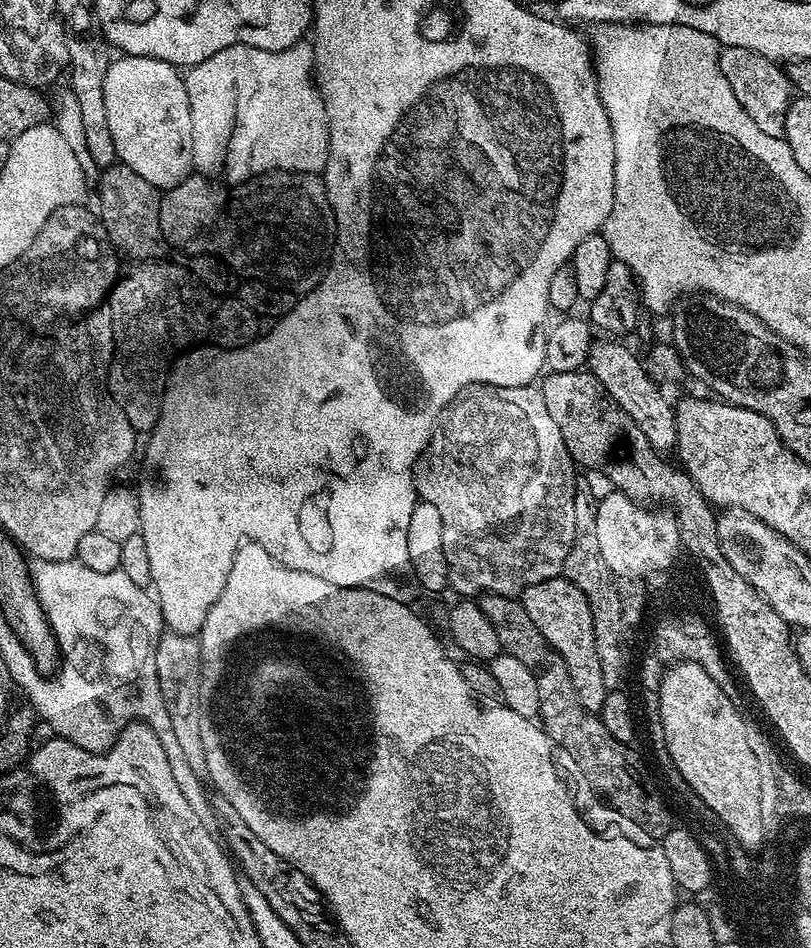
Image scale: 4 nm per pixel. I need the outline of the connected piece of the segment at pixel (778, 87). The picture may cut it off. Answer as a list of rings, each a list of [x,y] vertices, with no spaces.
[[[729,47],[720,49],[720,69],[722,74],[726,74],[726,82],[730,82],[730,90],[734,90],[746,114],[750,114],[750,118],[754,118],[766,134],[783,137],[786,110],[794,99],[794,89],[787,71],[775,60],[768,60],[748,49]]]

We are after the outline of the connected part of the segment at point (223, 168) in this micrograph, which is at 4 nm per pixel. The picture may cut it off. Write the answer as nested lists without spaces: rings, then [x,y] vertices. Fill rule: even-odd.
[[[301,42],[277,52],[235,44],[187,69],[184,85],[190,98],[194,138],[192,167],[199,175],[231,186],[265,172],[323,173],[328,161],[328,119],[324,99],[316,86],[311,43]]]

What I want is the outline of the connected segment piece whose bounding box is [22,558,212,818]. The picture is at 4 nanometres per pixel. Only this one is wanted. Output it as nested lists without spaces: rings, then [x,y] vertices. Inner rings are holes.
[[[73,558],[71,560],[38,560],[38,559],[33,559],[31,561],[31,563],[32,563],[32,568],[30,567],[30,579],[32,582],[32,586],[36,590],[36,597],[38,598],[38,602],[42,606],[42,610],[44,611],[45,619],[48,620],[48,625],[51,628],[52,635],[55,637],[56,646],[57,646],[57,649],[58,649],[58,652],[60,655],[59,660],[58,660],[58,671],[55,673],[54,678],[41,679],[41,680],[44,680],[41,682],[41,684],[28,684],[27,685],[25,683],[23,685],[22,691],[23,691],[24,695],[28,697],[28,702],[29,702],[31,711],[33,711],[33,710],[36,711],[37,714],[40,715],[41,718],[44,719],[45,722],[48,723],[49,726],[52,727],[54,731],[56,731],[53,733],[55,733],[55,735],[57,737],[59,737],[59,739],[69,740],[71,742],[71,744],[73,744],[74,746],[78,746],[79,748],[81,748],[82,750],[86,750],[87,752],[105,752],[105,750],[112,747],[112,743],[116,741],[116,737],[119,736],[120,731],[123,728],[125,728],[125,726],[127,726],[127,724],[133,723],[133,721],[143,722],[145,724],[148,724],[150,730],[152,730],[154,732],[154,734],[156,735],[156,737],[158,738],[158,742],[162,742],[162,750],[166,750],[166,758],[170,762],[170,770],[174,770],[174,782],[178,782],[178,790],[182,790],[183,796],[186,797],[186,802],[190,802],[190,810],[194,810],[194,814],[198,814],[202,818],[208,818],[208,815],[210,815],[212,812],[212,808],[210,805],[208,805],[207,794],[204,793],[205,785],[202,783],[202,780],[201,780],[202,785],[200,785],[200,780],[198,777],[196,777],[195,770],[192,769],[192,766],[194,766],[193,761],[191,759],[189,759],[185,754],[182,754],[181,743],[178,742],[177,735],[174,734],[174,726],[172,725],[173,716],[170,713],[170,711],[168,711],[166,708],[166,702],[163,701],[163,692],[159,686],[158,669],[155,666],[155,648],[158,646],[158,642],[159,642],[159,638],[160,638],[161,633],[164,632],[165,628],[166,628],[166,625],[164,623],[164,616],[163,616],[163,614],[160,613],[159,603],[157,603],[157,601],[155,599],[153,599],[153,597],[151,595],[149,595],[149,593],[147,591],[145,591],[145,589],[139,588],[138,586],[134,586],[134,582],[130,582],[130,578],[126,578],[126,574],[122,571],[119,571],[119,570],[111,572],[110,574],[98,574],[98,570],[86,570],[86,566],[82,566],[81,564],[79,564],[79,562],[75,558]]]

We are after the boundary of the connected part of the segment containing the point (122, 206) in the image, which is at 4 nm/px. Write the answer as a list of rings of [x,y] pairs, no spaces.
[[[119,162],[101,171],[98,181],[100,187],[100,208],[98,215],[104,225],[108,241],[121,257],[129,256],[132,262],[164,262],[169,259],[170,245],[162,234],[160,225],[161,193],[142,174],[134,174],[130,166]]]

